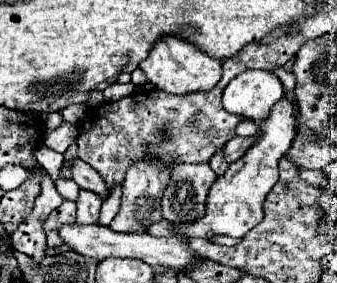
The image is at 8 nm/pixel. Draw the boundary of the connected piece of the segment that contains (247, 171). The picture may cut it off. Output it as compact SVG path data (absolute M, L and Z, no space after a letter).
M282 97L270 111L268 119L260 125L260 139L246 151L242 159L230 163L226 173L212 183L208 191L208 209L200 221L192 221L192 225L174 225L176 233L184 237L202 237L208 239L212 235L228 235L228 237L244 237L252 227L262 221L262 205L266 193L278 181L278 161L288 153L292 141L296 137L296 117L292 111L292 103Z

